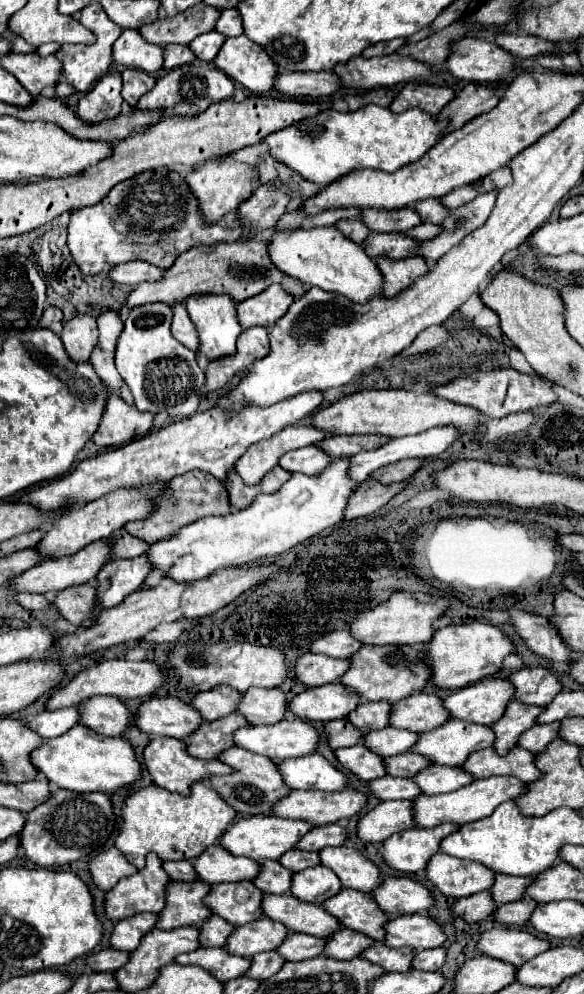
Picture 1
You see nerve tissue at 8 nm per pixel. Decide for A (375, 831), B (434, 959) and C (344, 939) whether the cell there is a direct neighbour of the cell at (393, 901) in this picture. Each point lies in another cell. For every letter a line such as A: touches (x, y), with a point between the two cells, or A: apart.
A: apart
B: apart
C: apart

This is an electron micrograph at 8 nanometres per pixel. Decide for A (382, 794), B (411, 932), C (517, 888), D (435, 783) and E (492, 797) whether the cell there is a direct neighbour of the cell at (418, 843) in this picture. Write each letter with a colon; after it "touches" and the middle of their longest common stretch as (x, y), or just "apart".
A: apart
B: apart
C: apart
D: apart
E: touches (436, 826)

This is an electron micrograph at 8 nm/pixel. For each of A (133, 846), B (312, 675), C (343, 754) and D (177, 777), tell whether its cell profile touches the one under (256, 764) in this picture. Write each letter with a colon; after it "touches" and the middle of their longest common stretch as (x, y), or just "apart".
A: touches (221, 796)
B: apart
C: apart
D: touches (222, 774)

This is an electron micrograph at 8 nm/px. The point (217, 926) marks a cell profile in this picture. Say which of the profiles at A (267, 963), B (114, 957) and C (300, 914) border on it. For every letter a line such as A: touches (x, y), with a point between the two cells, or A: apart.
A: apart
B: apart
C: apart

